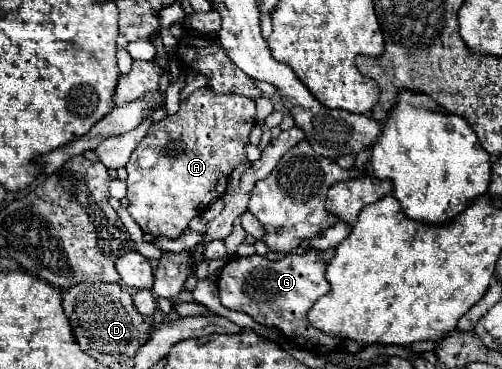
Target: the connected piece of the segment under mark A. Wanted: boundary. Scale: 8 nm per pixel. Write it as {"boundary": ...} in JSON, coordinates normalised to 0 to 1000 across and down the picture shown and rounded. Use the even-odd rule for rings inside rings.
{"boundary":[[[416,236],[388,241],[380,263],[361,268],[361,295],[349,312],[305,333],[249,447],[257,469],[253,572],[281,626],[329,648],[361,642],[376,599],[452,518],[456,474],[488,436],[488,393],[504,344],[504,268],[468,252],[424,252]]]}

